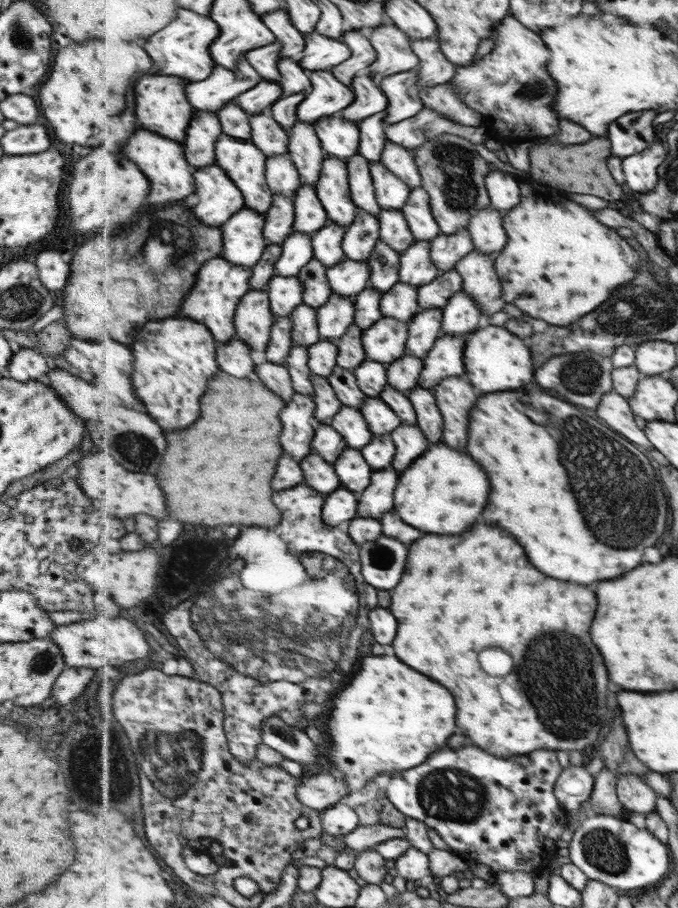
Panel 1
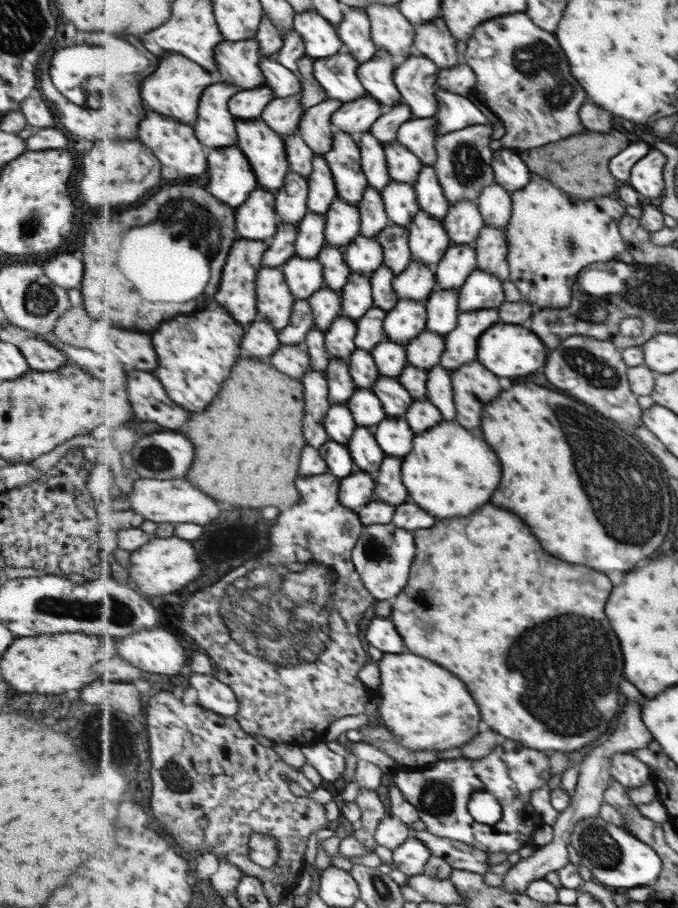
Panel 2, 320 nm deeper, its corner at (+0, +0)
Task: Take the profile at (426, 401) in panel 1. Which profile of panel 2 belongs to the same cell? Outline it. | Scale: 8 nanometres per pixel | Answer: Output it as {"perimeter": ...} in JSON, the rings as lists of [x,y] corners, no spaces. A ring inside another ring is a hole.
{"perimeter":[[[439,363],[428,372],[427,378],[427,398],[441,410],[445,421],[455,420],[458,415],[452,376],[450,370]]]}

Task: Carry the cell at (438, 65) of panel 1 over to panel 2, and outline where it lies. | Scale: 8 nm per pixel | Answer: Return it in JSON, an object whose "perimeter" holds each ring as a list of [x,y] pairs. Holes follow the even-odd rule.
{"perimeter":[[[439,17],[417,26],[413,49],[415,53],[433,59],[441,69],[446,69],[460,63],[458,43],[446,20]]]}

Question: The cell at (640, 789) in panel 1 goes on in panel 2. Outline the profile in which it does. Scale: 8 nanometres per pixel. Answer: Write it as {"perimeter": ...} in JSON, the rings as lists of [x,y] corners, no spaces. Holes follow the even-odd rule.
{"perimeter":[[[633,752],[617,753],[610,760],[611,774],[614,779],[627,788],[643,786],[652,780],[652,769]]]}

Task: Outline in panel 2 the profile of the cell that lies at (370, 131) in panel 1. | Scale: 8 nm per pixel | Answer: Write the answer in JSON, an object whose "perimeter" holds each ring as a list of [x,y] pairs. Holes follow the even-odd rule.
{"perimeter":[[[401,102],[397,106],[386,109],[386,112],[371,127],[371,132],[387,146],[398,140],[399,129],[405,122],[413,119],[413,112],[407,103]]]}

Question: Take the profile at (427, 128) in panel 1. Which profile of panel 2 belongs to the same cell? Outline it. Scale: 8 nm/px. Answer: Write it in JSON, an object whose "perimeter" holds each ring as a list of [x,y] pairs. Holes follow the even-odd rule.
{"perimeter":[[[437,87],[436,96],[439,103],[439,113],[435,116],[437,136],[463,130],[469,126],[493,126],[469,98],[440,87]]]}

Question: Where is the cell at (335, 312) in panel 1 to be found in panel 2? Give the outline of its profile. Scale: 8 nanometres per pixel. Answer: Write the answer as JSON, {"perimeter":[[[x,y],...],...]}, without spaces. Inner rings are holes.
{"perimeter":[[[352,273],[348,283],[342,289],[343,315],[358,321],[375,306],[370,275]]]}

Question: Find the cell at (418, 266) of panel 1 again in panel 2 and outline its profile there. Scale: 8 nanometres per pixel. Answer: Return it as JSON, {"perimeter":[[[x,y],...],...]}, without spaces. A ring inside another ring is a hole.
{"perimeter":[[[421,209],[410,225],[413,260],[434,268],[452,245],[452,238],[447,234],[444,222],[439,222]]]}

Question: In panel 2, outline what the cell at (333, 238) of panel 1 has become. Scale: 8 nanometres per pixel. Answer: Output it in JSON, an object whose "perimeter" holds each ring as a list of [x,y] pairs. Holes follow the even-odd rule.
{"perimeter":[[[337,197],[326,214],[326,242],[346,248],[361,236],[361,211],[344,198]]]}

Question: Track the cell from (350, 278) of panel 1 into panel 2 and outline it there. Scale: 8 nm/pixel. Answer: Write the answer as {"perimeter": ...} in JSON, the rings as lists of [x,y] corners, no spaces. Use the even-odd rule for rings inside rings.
{"perimeter":[[[361,235],[344,249],[347,264],[353,273],[371,276],[384,264],[384,248],[377,237],[367,238]]]}

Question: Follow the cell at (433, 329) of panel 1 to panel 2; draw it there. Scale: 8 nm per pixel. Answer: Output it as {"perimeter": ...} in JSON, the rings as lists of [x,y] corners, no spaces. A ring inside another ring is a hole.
{"perimeter":[[[435,289],[425,301],[428,308],[427,330],[447,336],[459,322],[460,296],[455,289]]]}

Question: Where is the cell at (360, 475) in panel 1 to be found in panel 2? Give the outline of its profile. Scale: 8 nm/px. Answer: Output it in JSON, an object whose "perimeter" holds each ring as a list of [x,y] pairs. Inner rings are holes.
{"perimeter":[[[358,426],[347,445],[356,469],[370,472],[374,477],[380,474],[387,454],[377,440],[374,428]]]}

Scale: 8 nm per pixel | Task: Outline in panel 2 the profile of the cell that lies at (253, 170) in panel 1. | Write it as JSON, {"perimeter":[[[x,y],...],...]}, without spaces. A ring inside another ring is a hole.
{"perimeter":[[[261,118],[253,120],[238,120],[236,122],[238,133],[240,134],[237,146],[243,150],[249,163],[252,164],[256,172],[260,187],[277,194],[285,184],[291,166],[288,162],[288,154],[283,138],[276,130],[267,126]]]}

